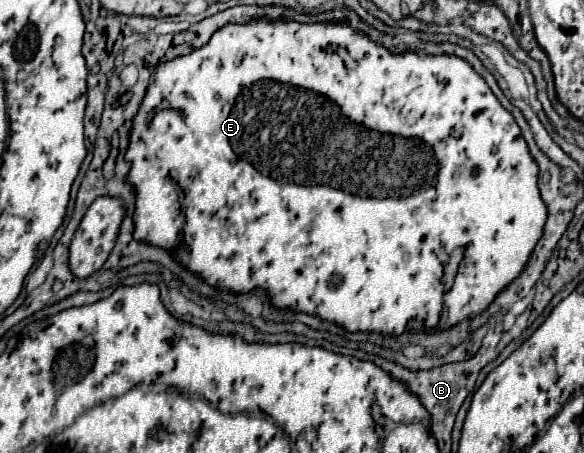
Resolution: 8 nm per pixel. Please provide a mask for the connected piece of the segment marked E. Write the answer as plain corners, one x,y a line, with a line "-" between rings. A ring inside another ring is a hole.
258,19
248,25
222,27
212,35
208,45
190,55
160,63
154,77
156,81
148,87
140,111
134,117
130,147
126,151
126,161
132,163
128,181
136,187
136,239
148,239
148,243
168,249
178,259
182,257
180,263
196,271
210,285
226,287
228,291
262,287
270,293
276,307
294,307
296,311
334,321
348,331
380,331
390,335
402,335
406,331
432,333
482,313
520,275
520,267
524,267
532,247
536,247
536,239
540,239
548,209
536,187
536,163
528,155
514,117
500,105
470,63
460,57
392,55
366,35
352,31
346,23
302,25
296,21
-
456,247
464,247
464,257
456,269
452,289
444,293
444,265

